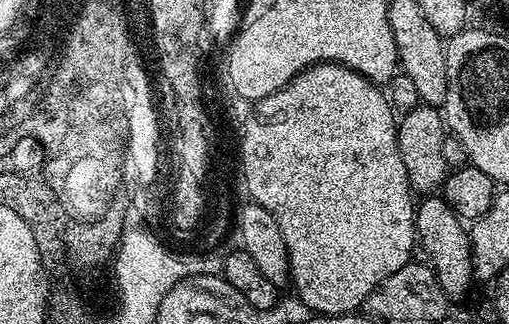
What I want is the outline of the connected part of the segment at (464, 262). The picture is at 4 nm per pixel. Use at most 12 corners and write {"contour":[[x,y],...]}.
{"contour":[[444,195],[415,208],[419,246],[445,297],[474,283],[469,233]]}

